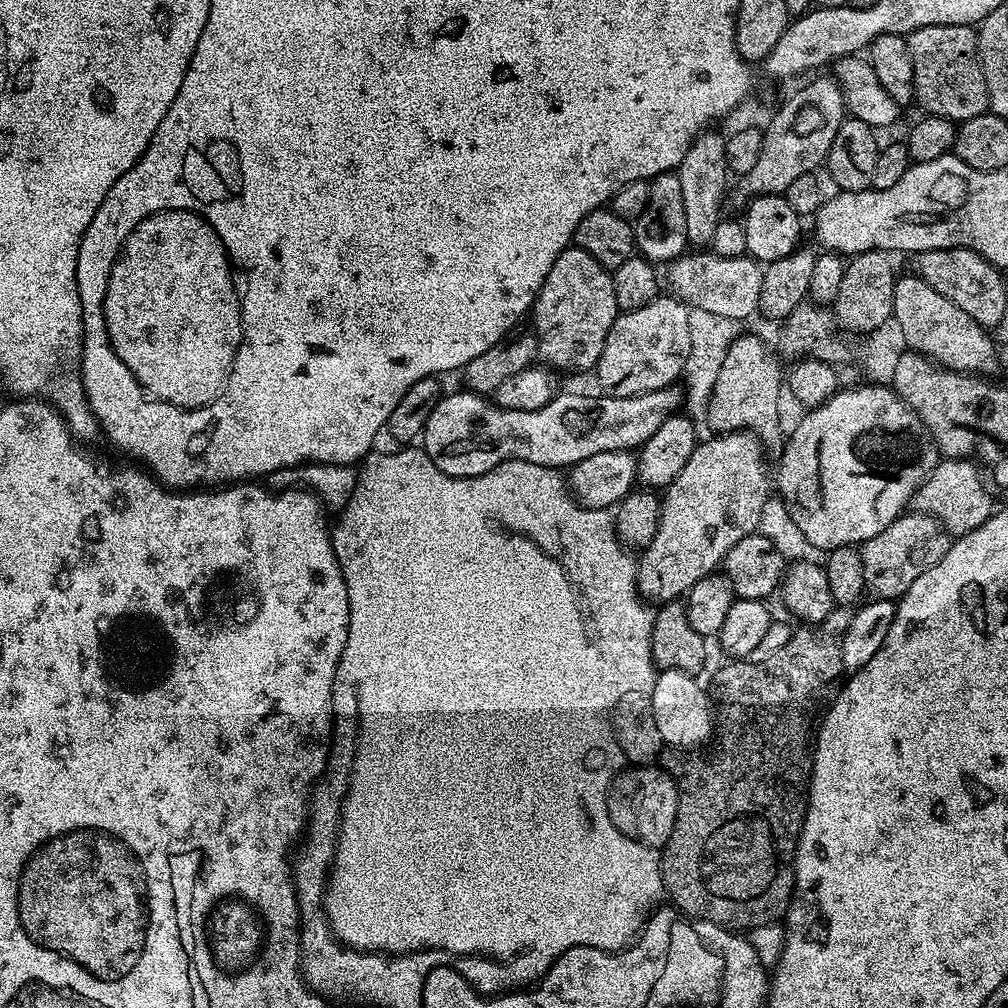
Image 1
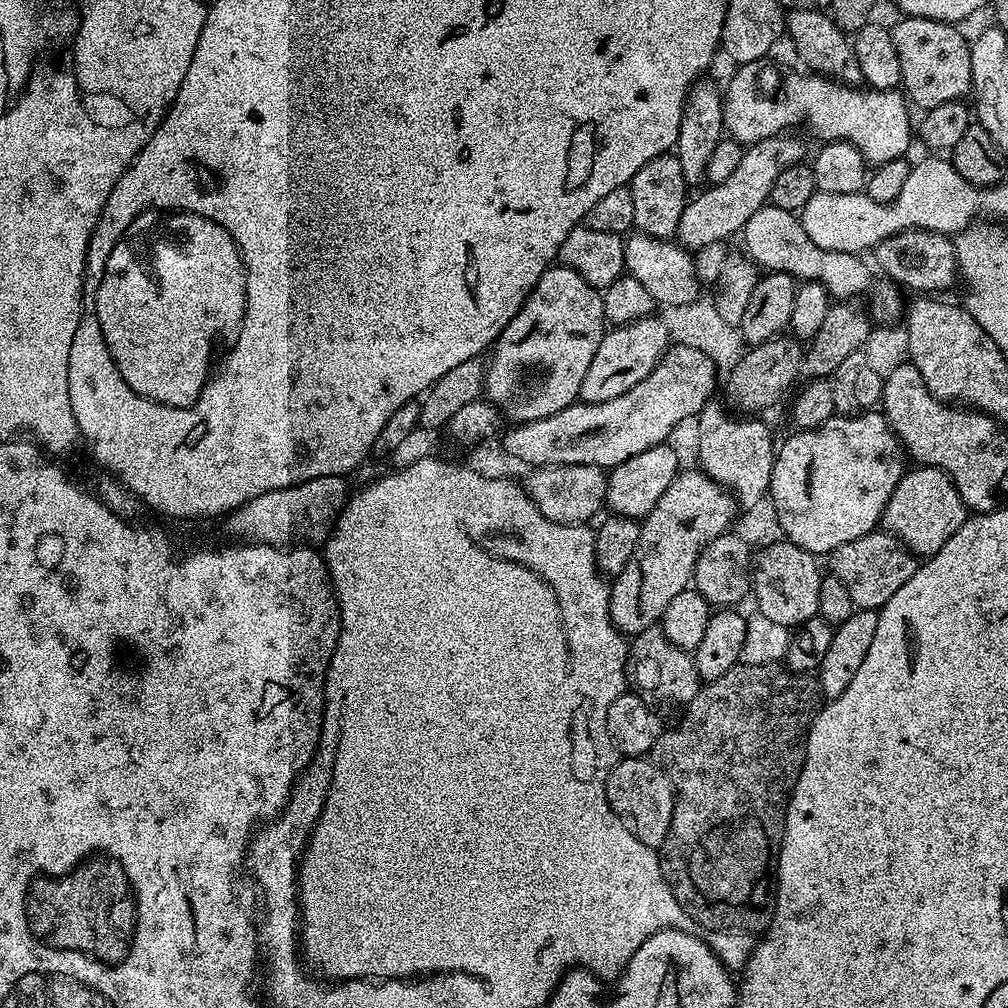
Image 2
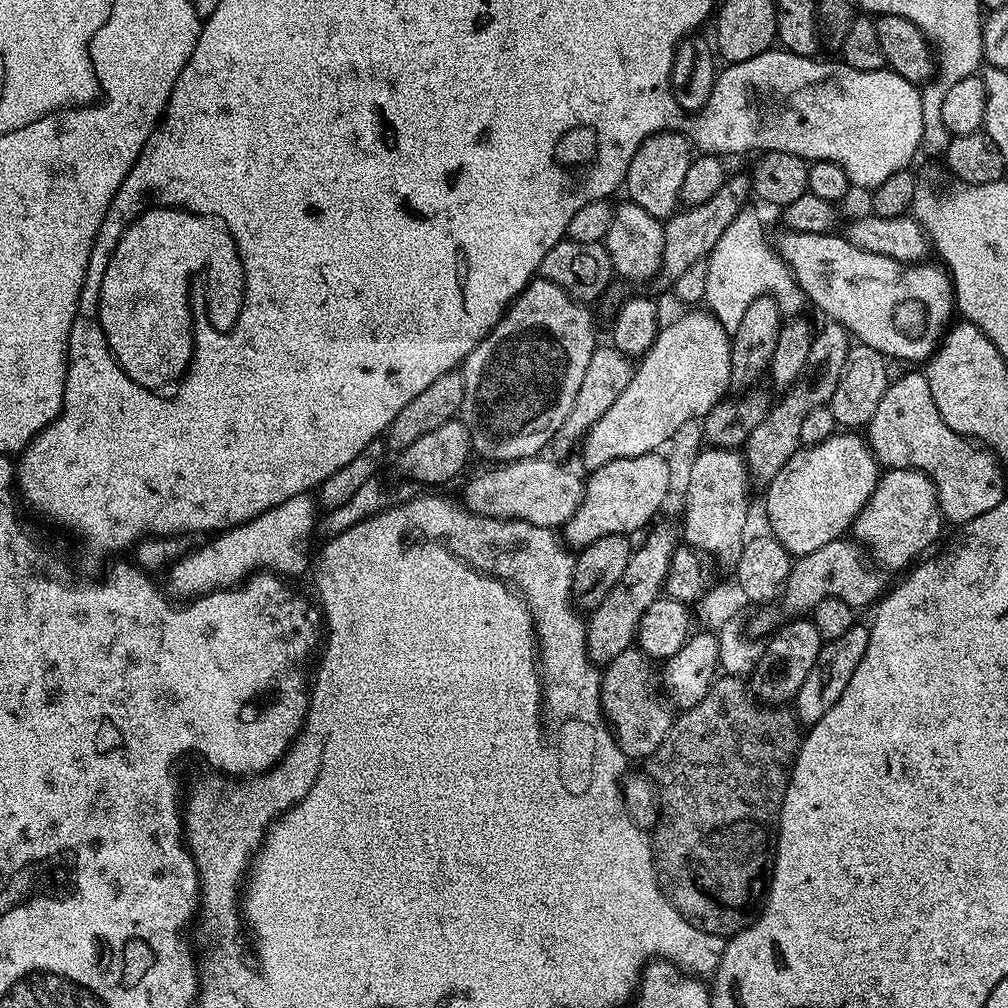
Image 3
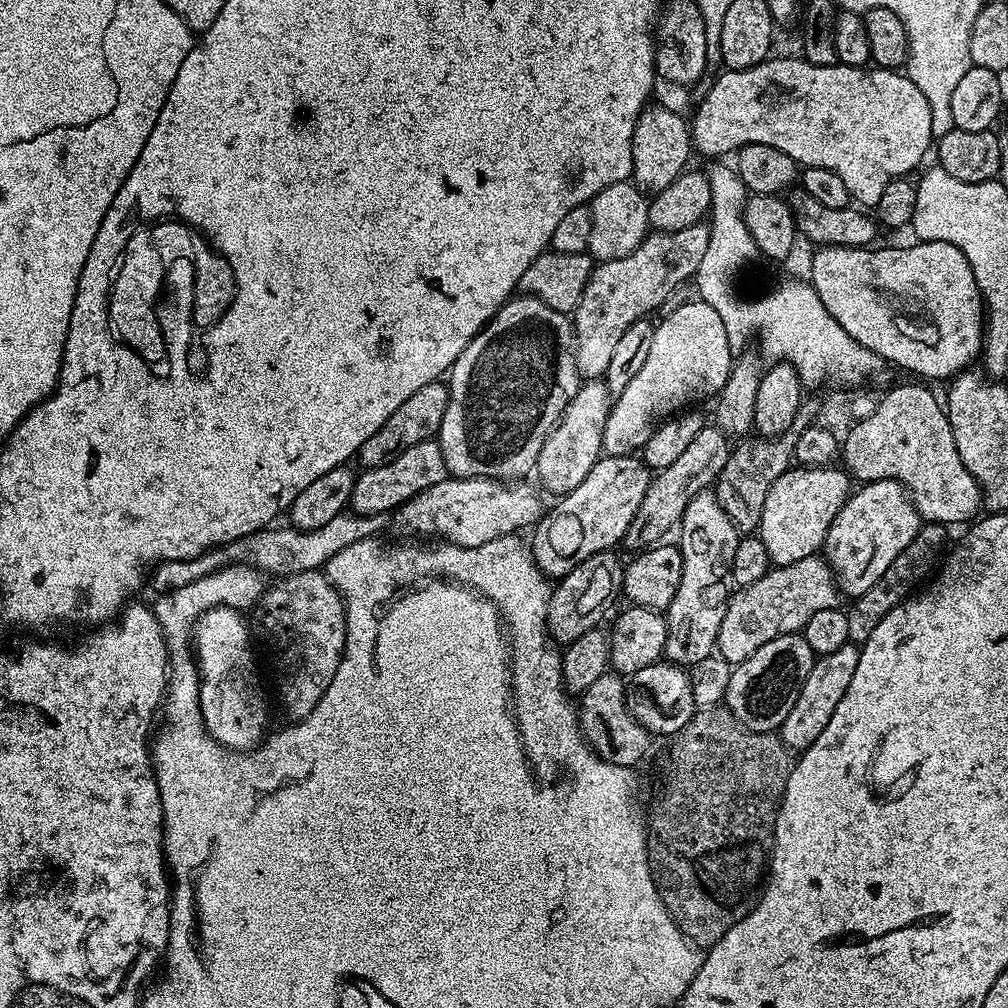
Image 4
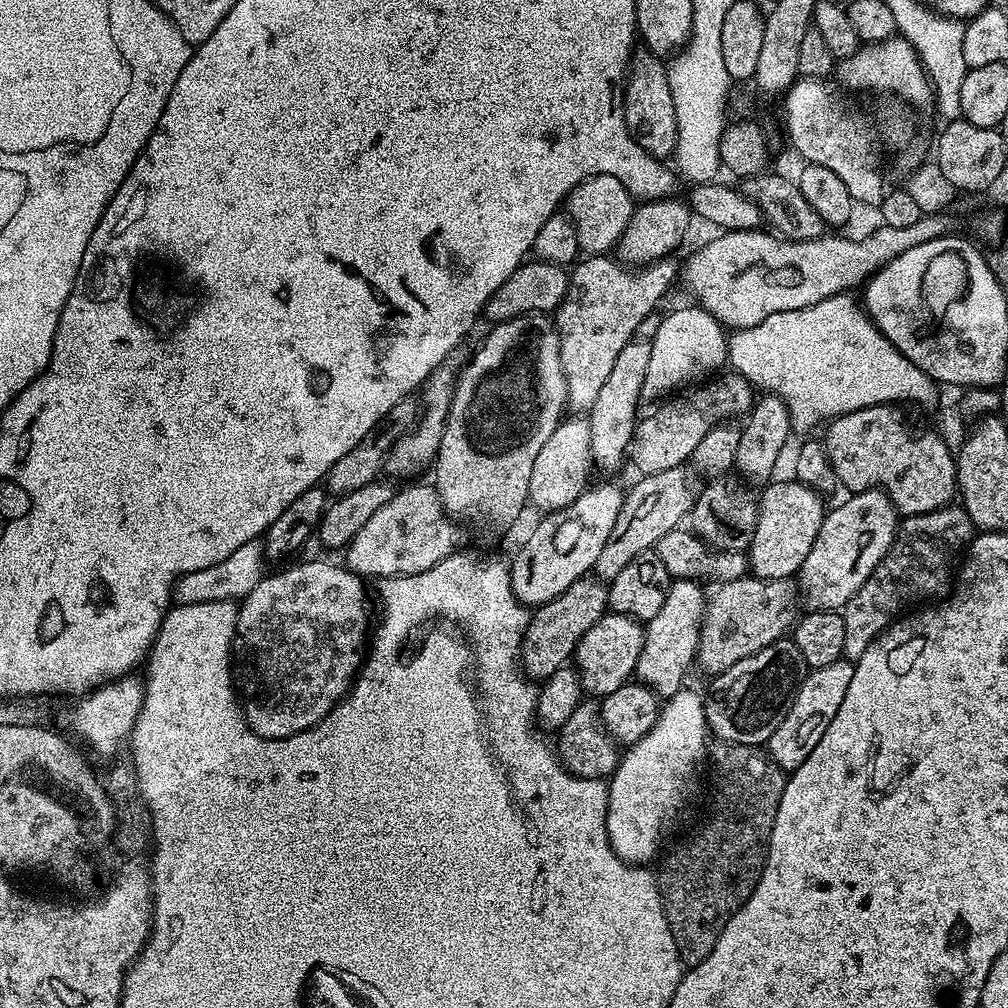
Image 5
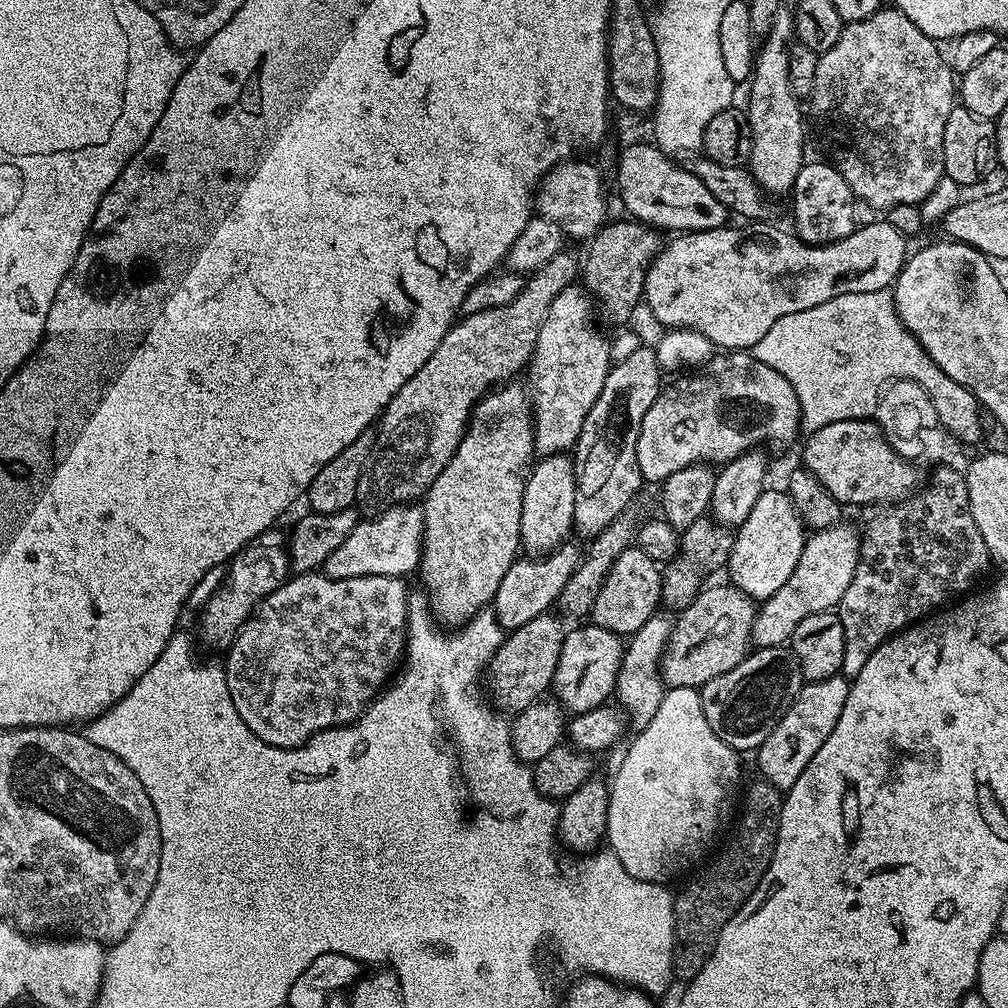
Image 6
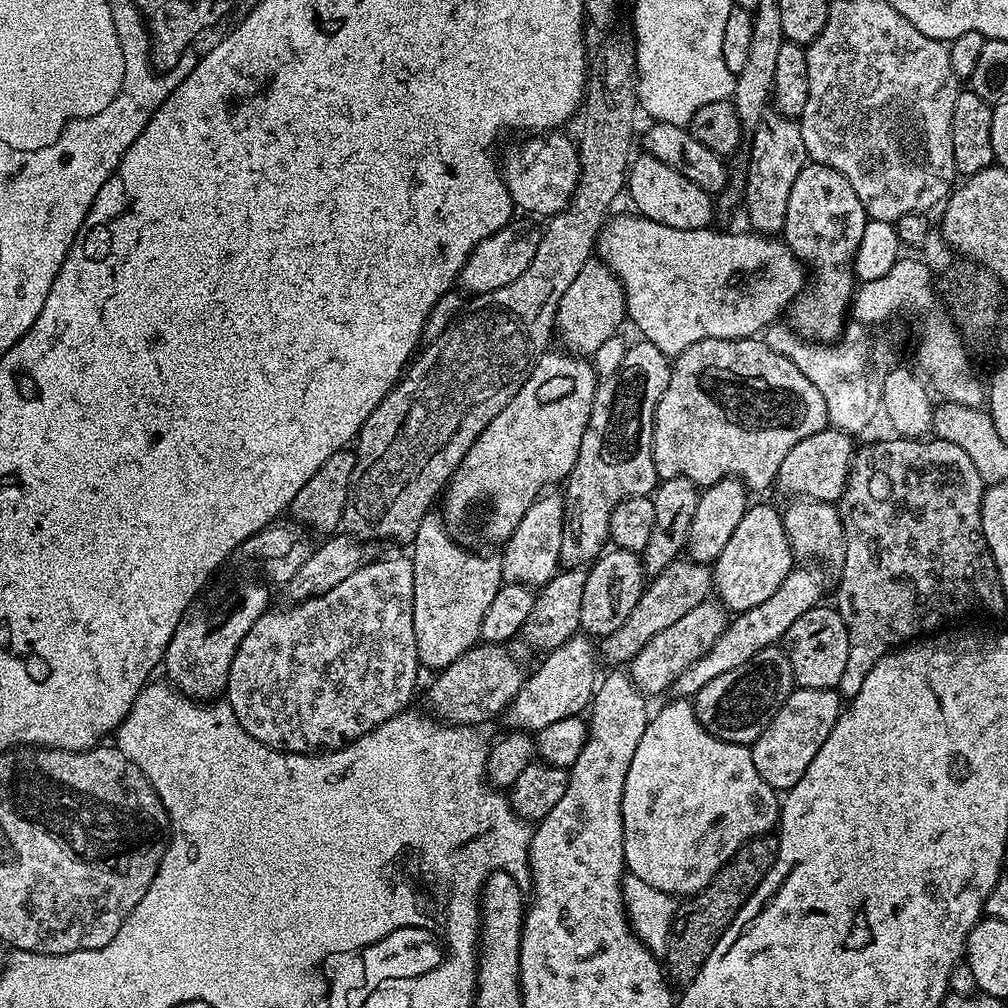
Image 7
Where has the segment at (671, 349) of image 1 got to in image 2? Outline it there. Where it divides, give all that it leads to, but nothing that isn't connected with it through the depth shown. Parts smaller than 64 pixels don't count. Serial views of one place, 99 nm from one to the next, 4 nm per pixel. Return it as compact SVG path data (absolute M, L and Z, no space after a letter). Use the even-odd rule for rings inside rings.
M656 314L605 331L602 342L598 342L598 350L590 361L590 370L586 370L586 378L582 378L579 399L586 404L597 404L610 402L610 398L626 394L630 386L638 386L638 382L642 382L642 378L654 370L669 347L667 328Z

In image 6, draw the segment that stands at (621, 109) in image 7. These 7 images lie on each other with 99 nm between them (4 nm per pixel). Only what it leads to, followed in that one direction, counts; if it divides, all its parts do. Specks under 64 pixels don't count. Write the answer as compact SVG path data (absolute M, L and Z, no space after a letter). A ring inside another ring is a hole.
M565 250L554 254L550 262L531 273L514 302L506 302L506 306L482 310L478 314L457 319L442 342L438 342L438 350L434 350L434 354L430 354L430 358L426 358L423 366L416 371L414 378L410 378L410 382L406 382L406 386L402 386L402 390L392 396L392 401L380 413L375 425L376 441L358 478L356 504L361 513L379 514L393 508L395 504L419 501L434 478L442 474L446 462L450 462L450 458L454 456L454 450L458 448L458 442L468 428L477 400L493 386L503 385L519 377L516 375L520 368L529 367L532 357L536 355L538 330L542 330L542 322L550 310L550 302L554 302L556 295L577 279L578 260L570 252Z

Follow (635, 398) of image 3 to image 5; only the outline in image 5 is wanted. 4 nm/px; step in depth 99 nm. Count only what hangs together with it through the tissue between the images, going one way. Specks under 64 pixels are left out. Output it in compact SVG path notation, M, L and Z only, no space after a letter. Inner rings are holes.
M691 307L676 308L672 313L668 312L650 341L650 362L647 363L645 381L642 382L641 401L663 401L719 373L723 369L720 367L725 367L728 358L728 336L724 325L719 324L704 308Z

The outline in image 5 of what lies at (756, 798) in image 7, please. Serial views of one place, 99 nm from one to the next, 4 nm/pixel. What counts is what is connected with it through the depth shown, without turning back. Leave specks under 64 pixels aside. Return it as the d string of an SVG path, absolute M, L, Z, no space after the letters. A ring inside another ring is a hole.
M685 686L680 691L663 701L660 717L654 726L638 741L631 745L621 755L620 765L610 777L608 787L609 806L606 826L612 849L621 856L627 864L637 866L647 865L647 860L657 859L656 851L660 848L660 827L668 828L680 816L684 803L688 800L688 787L692 784L692 775L700 763L705 763L709 751L710 729L704 718L705 697L691 692L691 687Z

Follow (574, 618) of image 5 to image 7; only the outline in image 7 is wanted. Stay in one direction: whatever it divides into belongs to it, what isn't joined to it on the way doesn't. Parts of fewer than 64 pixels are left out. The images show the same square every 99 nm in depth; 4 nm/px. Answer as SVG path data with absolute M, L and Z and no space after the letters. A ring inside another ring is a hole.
M478 643L462 658L450 662L435 673L436 681L428 688L428 708L437 721L447 725L481 726L496 715L507 713L510 702L526 679L526 668L508 653L502 644Z

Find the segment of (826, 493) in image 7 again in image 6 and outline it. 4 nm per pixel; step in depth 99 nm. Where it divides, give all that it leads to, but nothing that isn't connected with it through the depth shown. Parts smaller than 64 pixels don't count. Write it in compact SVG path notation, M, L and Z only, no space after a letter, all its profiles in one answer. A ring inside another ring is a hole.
M875 419L830 422L830 426L822 426L822 430L811 433L807 439L803 467L814 474L842 506L897 504L900 500L907 500L921 483L916 473L917 465L891 448Z

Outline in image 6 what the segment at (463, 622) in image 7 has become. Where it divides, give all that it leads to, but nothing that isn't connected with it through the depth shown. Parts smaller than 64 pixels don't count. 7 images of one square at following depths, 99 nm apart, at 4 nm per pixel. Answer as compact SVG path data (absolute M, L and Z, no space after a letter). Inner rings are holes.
M520 382L505 383L477 400L454 456L422 497L424 545L420 551L418 577L424 583L431 615L444 626L459 625L487 609L498 594L502 574L510 570L522 552L522 494L526 473L534 460L536 429L529 393L525 385L523 388L516 383Z

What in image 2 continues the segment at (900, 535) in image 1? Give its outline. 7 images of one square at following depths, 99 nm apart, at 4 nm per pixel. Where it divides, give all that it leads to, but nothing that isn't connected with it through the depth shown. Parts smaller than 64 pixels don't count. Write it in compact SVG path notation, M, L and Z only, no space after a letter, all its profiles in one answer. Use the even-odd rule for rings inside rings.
M877 530L866 533L862 538L854 538L854 542L842 542L827 557L827 571L846 582L846 590L850 590L850 598L854 598L857 609L870 608L879 610L910 578L914 578L918 567L918 557L890 532Z

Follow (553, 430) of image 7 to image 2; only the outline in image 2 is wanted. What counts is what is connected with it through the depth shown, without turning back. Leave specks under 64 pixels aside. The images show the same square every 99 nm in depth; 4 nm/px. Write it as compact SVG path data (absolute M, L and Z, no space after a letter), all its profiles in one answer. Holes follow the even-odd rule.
M783 134L768 137L756 144L747 145L742 162L734 169L734 174L726 182L705 187L705 192L695 193L682 210L676 236L679 243L689 250L697 250L714 241L728 242L732 235L743 233L746 222L753 214L769 203L768 195L778 182L778 174L790 166L801 163L804 157L804 144L796 134Z

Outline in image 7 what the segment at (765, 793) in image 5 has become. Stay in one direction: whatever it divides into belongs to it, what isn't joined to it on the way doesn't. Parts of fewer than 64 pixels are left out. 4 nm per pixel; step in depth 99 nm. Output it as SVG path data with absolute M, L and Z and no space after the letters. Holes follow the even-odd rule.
M772 834L755 836L746 841L701 892L687 897L677 907L676 916L672 920L672 932L668 936L668 951L662 956L666 975L673 985L687 986L694 982L694 978L698 978L706 958L710 958L722 934L726 934L730 922L738 918L738 910L742 910L742 906L750 902L754 890L762 886L762 878L766 878L774 866L779 849L779 839Z

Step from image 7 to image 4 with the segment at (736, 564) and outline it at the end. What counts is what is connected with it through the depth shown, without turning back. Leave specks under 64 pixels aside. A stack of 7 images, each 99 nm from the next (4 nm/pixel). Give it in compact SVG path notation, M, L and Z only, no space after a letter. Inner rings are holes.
M792 466L782 474L782 478L778 478L778 482L774 482L774 486L770 486L770 494L766 494L766 506L762 506L758 535L762 546L766 546L769 561L775 567L802 562L802 558L810 558L823 549L830 522L834 522L838 510L842 510L849 498L848 484L850 477L840 466Z

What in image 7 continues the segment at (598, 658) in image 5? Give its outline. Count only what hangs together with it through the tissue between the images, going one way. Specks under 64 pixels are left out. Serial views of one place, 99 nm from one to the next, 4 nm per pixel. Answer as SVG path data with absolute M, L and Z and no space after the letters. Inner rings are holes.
M583 634L572 636L541 660L544 661L540 668L533 672L531 669L514 702L510 702L506 713L509 729L535 734L561 718L581 715L591 705L598 687L598 648L593 637Z

